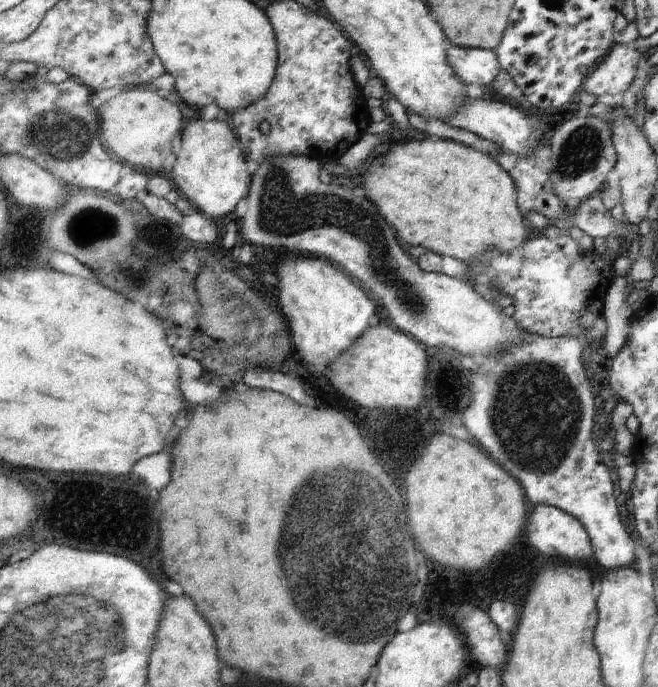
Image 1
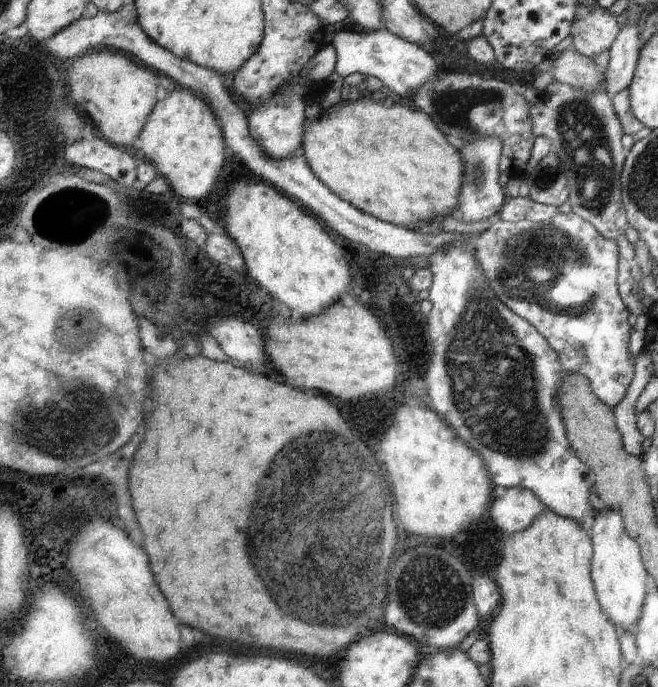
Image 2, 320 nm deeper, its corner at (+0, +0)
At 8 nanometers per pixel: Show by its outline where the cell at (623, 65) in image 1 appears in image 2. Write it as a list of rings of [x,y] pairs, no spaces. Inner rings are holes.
[[[582,6],[577,25],[574,26],[573,34],[576,36],[573,44],[580,54],[594,60],[593,56],[606,50],[606,54],[609,54],[614,50],[621,32],[621,23],[610,14],[610,10],[602,6]]]

